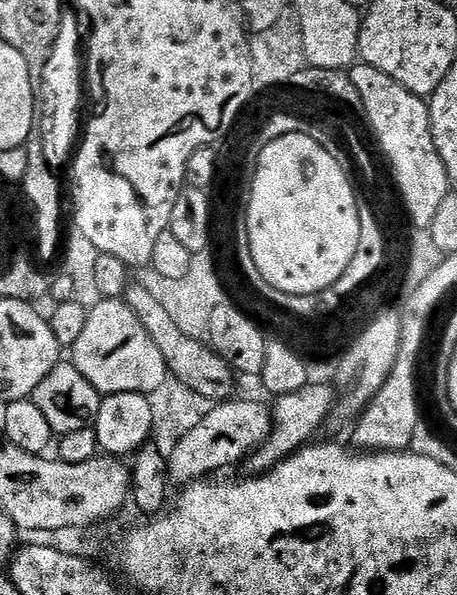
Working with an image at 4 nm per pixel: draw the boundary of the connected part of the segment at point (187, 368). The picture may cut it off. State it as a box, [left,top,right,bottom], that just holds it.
[122,284,234,404]

